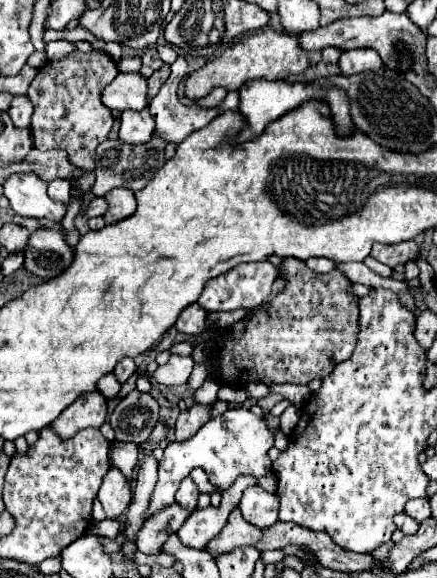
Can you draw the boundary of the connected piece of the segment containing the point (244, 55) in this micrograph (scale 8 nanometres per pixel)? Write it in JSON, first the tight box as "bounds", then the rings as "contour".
{"bounds":[185,32,321,100],"contour":[[[257,32],[253,36],[243,38],[241,42],[233,44],[227,48],[221,56],[205,64],[203,68],[195,70],[187,80],[185,80],[185,96],[191,100],[205,98],[213,88],[221,86],[227,92],[237,90],[243,82],[253,80],[253,78],[267,78],[267,80],[281,80],[291,74],[301,74],[309,68],[313,68],[321,60],[321,52],[307,52],[297,46],[297,38],[285,32]]]}

